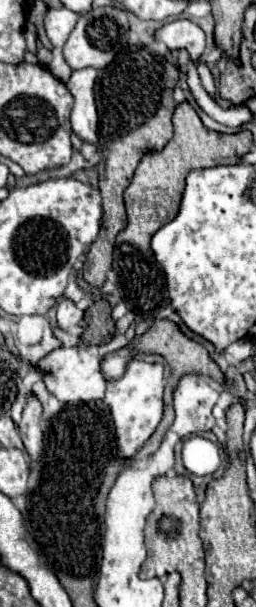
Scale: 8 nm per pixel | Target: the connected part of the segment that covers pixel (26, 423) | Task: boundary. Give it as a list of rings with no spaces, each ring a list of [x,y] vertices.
[[[28,393],[18,427],[20,427],[20,437],[24,441],[24,447],[26,447],[32,463],[36,463],[36,459],[38,459],[40,451],[42,451],[40,419],[42,419],[42,403],[36,397],[36,393]]]

